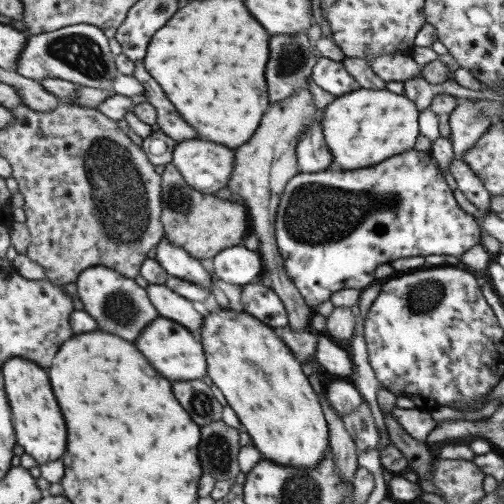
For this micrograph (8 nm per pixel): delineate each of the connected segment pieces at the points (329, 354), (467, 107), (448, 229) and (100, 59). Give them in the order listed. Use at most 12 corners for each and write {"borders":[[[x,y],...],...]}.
{"borders":[[[319,334],[314,356],[330,374],[348,380],[351,353],[332,337]],[[478,102],[450,114],[450,142],[462,158],[494,122]],[[431,151],[299,173],[275,218],[305,303],[481,243]],[[80,23],[28,34],[17,70],[113,89],[108,37]]]}

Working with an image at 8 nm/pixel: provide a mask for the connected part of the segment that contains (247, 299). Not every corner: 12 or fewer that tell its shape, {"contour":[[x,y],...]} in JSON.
{"contour":[[245,284],[241,307],[274,330],[289,323],[272,287]]}

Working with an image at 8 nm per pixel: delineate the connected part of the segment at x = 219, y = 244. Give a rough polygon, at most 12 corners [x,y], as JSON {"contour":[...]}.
{"contour":[[170,163],[161,223],[172,246],[212,258],[241,245],[247,208],[193,189]]}

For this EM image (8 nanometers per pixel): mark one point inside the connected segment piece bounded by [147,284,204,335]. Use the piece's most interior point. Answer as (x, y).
(169, 304)

